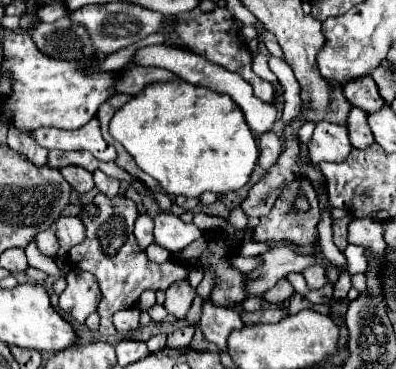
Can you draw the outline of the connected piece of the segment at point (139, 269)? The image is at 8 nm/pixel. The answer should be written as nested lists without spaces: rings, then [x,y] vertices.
[[[98,194],[92,204],[98,208],[98,216],[88,216],[86,212],[78,214],[82,224],[86,226],[86,238],[78,246],[70,248],[68,266],[76,270],[92,272],[96,276],[102,292],[102,300],[98,304],[100,334],[114,336],[116,334],[112,326],[114,312],[124,308],[134,308],[134,304],[138,302],[144,290],[166,292],[174,282],[186,280],[188,270],[172,260],[156,264],[146,258],[146,252],[136,244],[136,238],[132,234],[134,220],[138,218],[138,210],[130,198],[120,198],[120,196],[104,198],[104,194]]]

